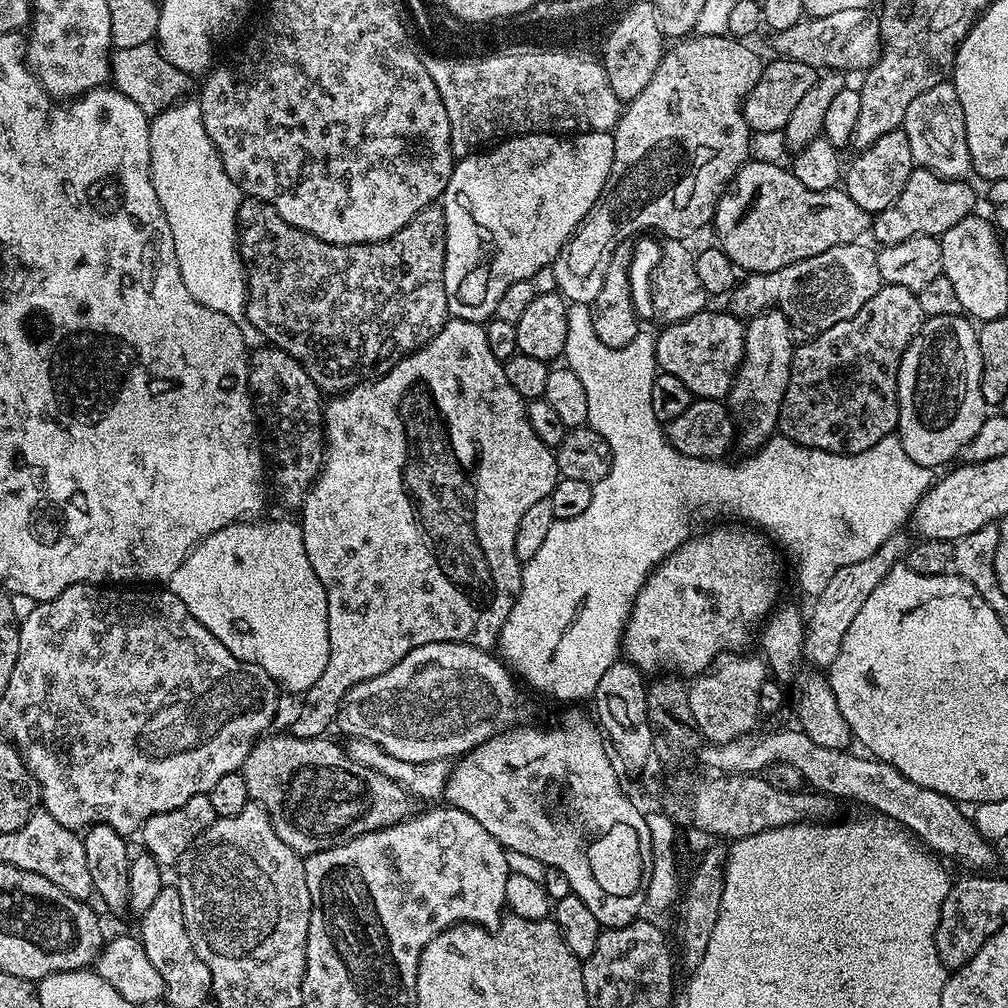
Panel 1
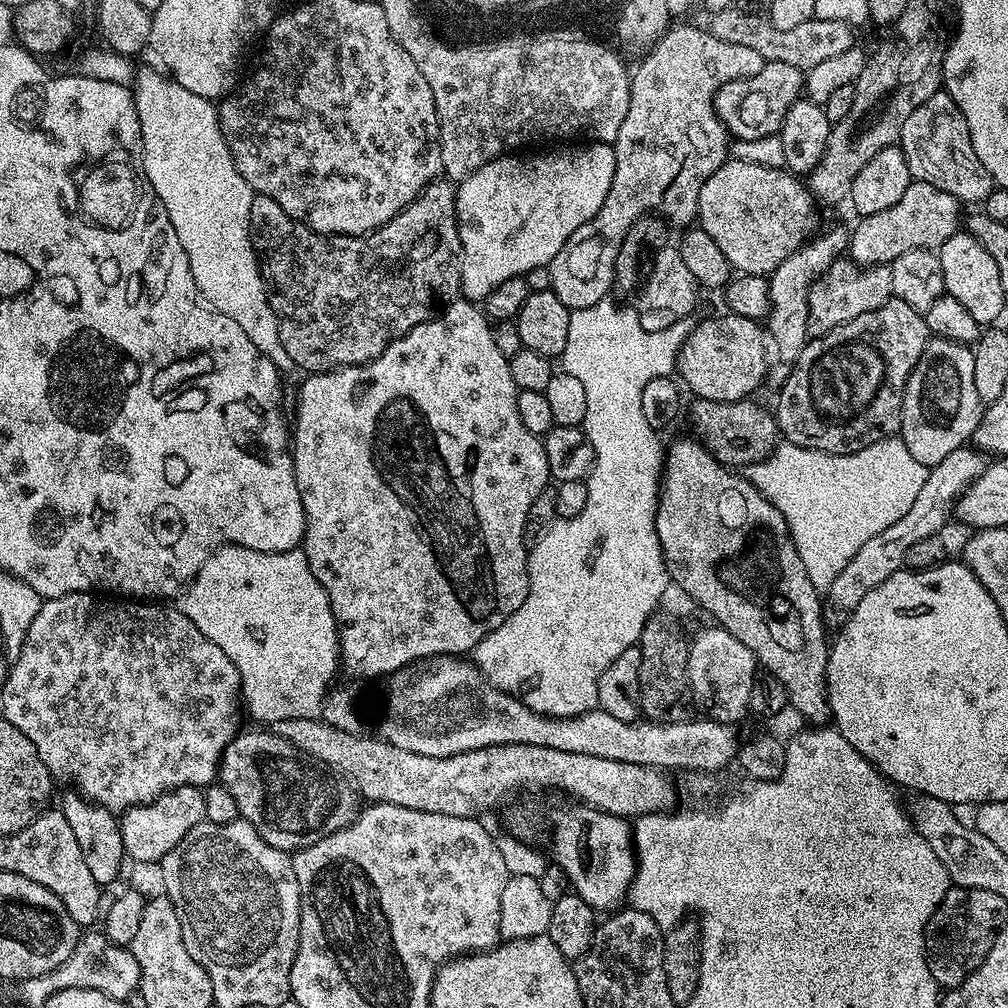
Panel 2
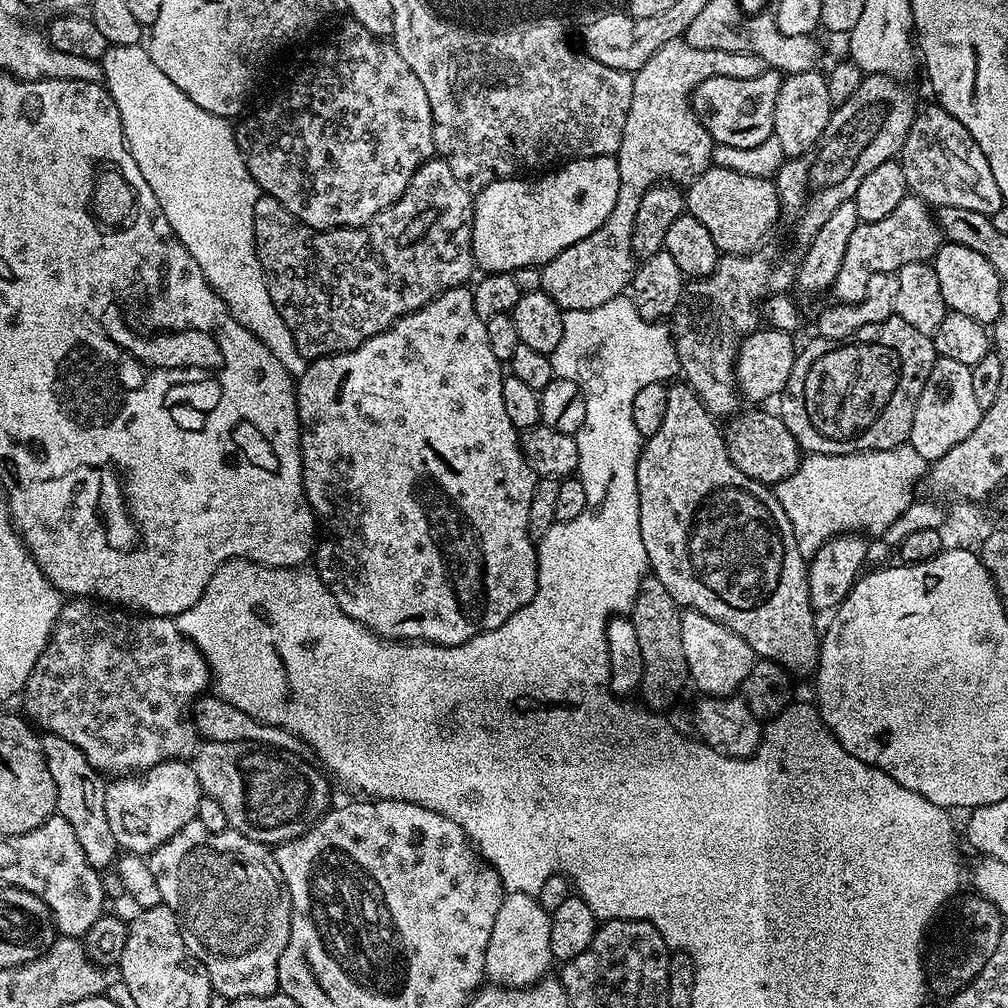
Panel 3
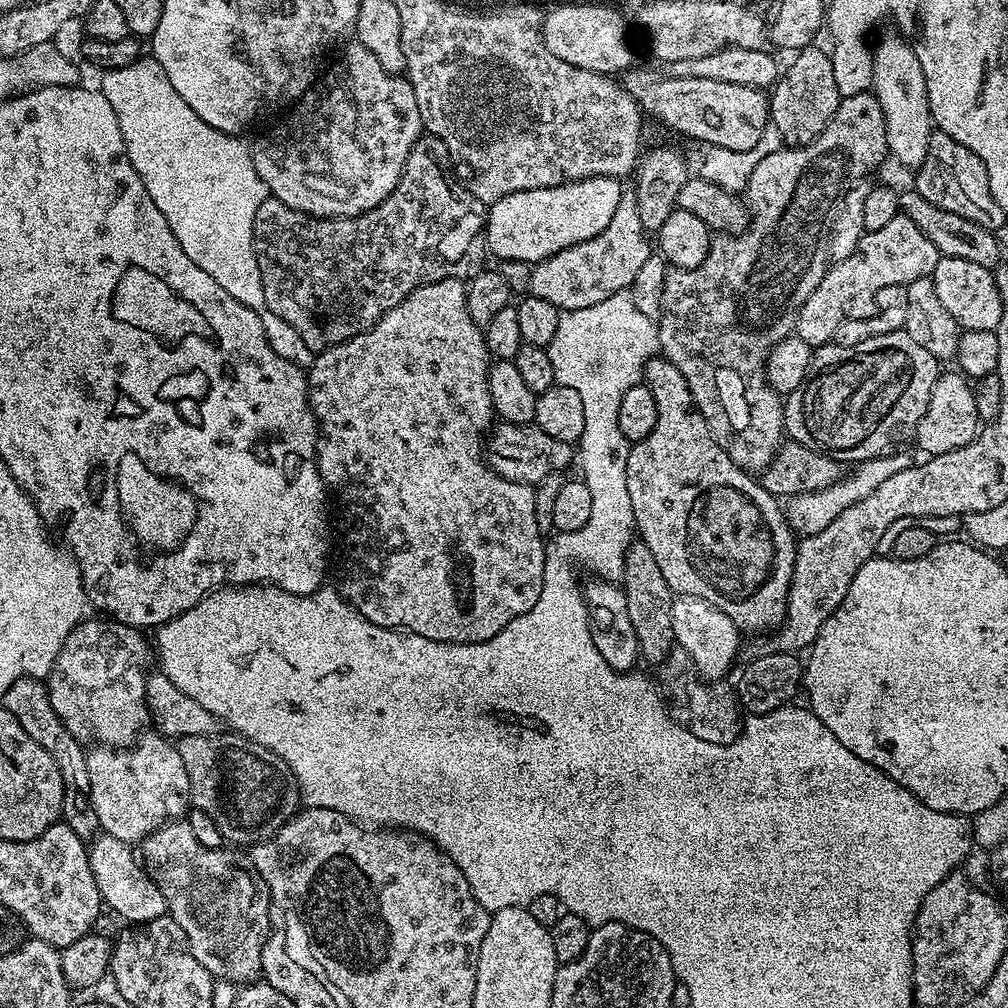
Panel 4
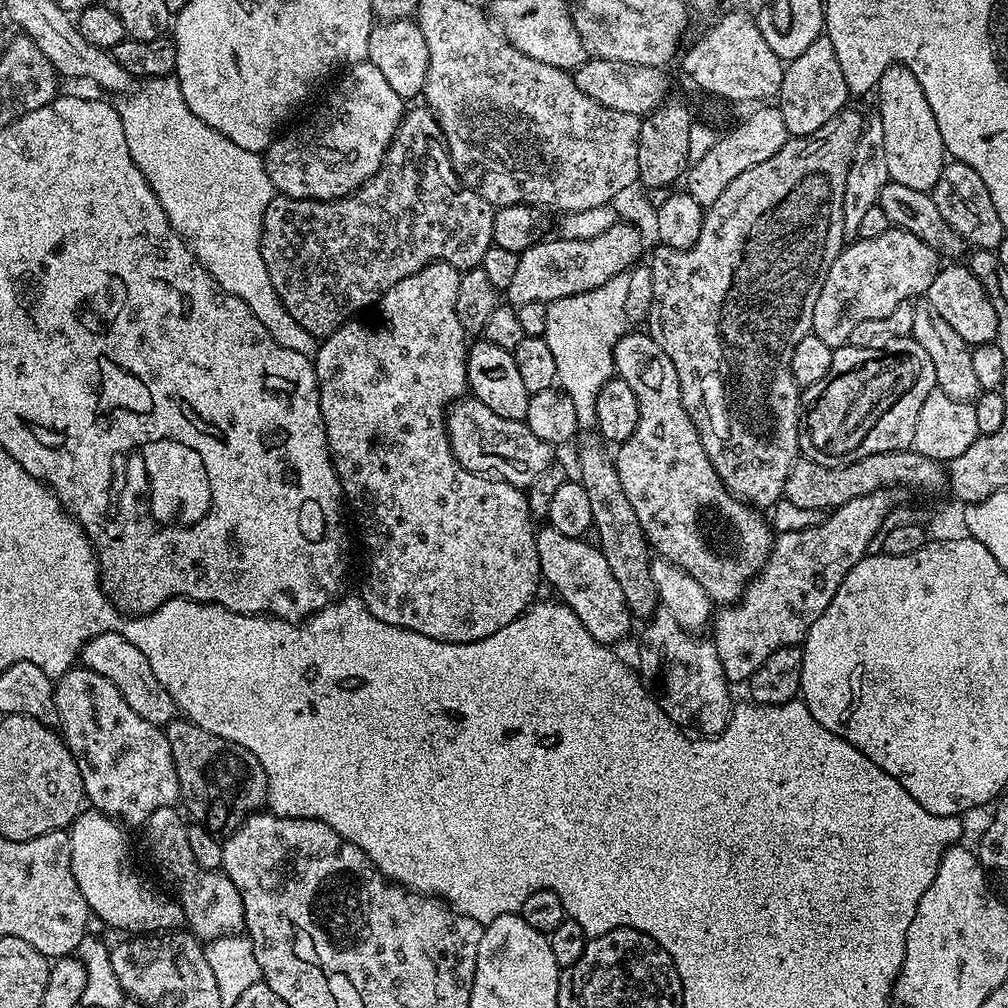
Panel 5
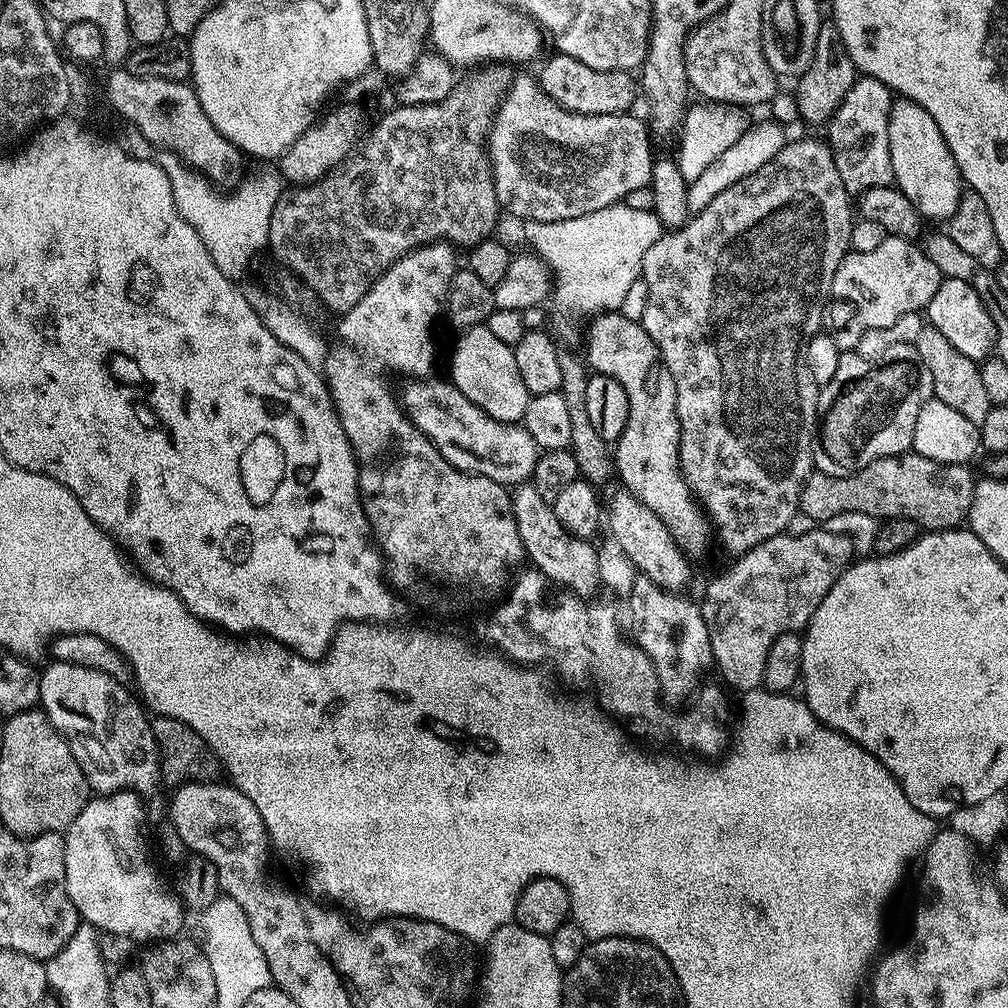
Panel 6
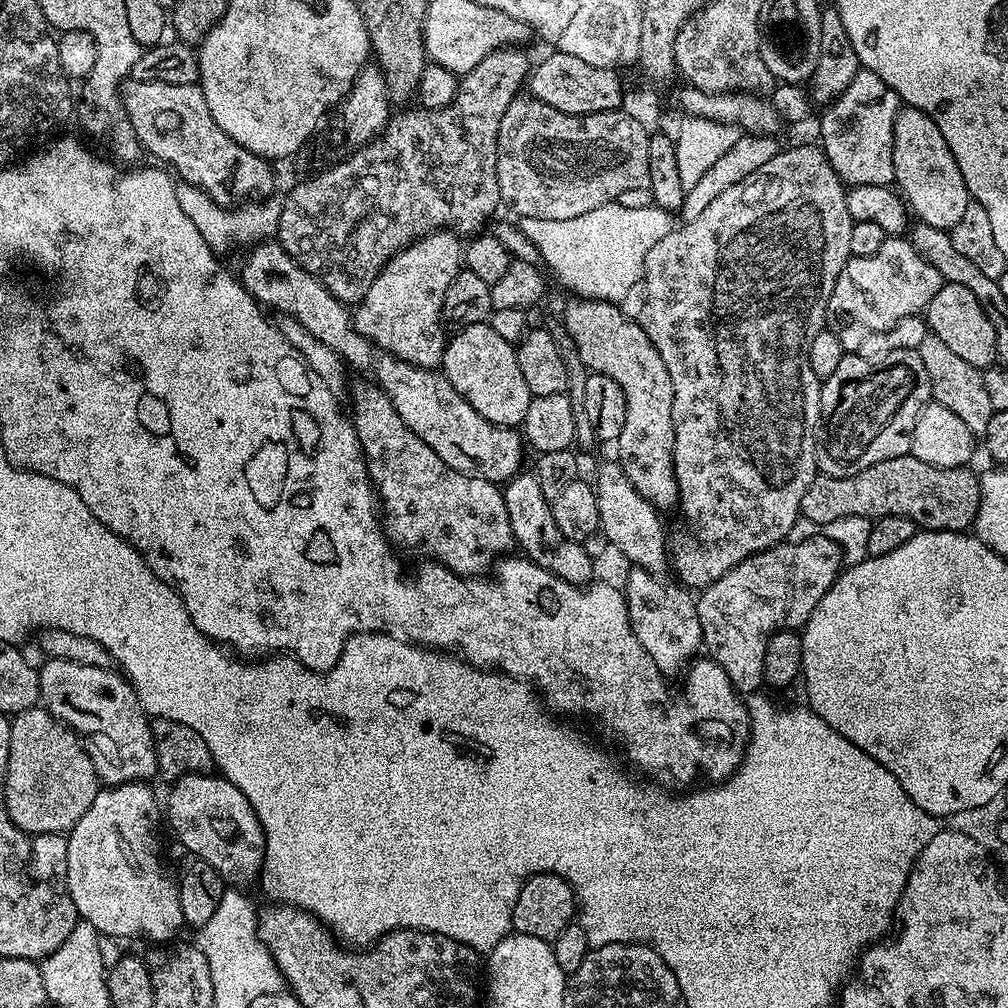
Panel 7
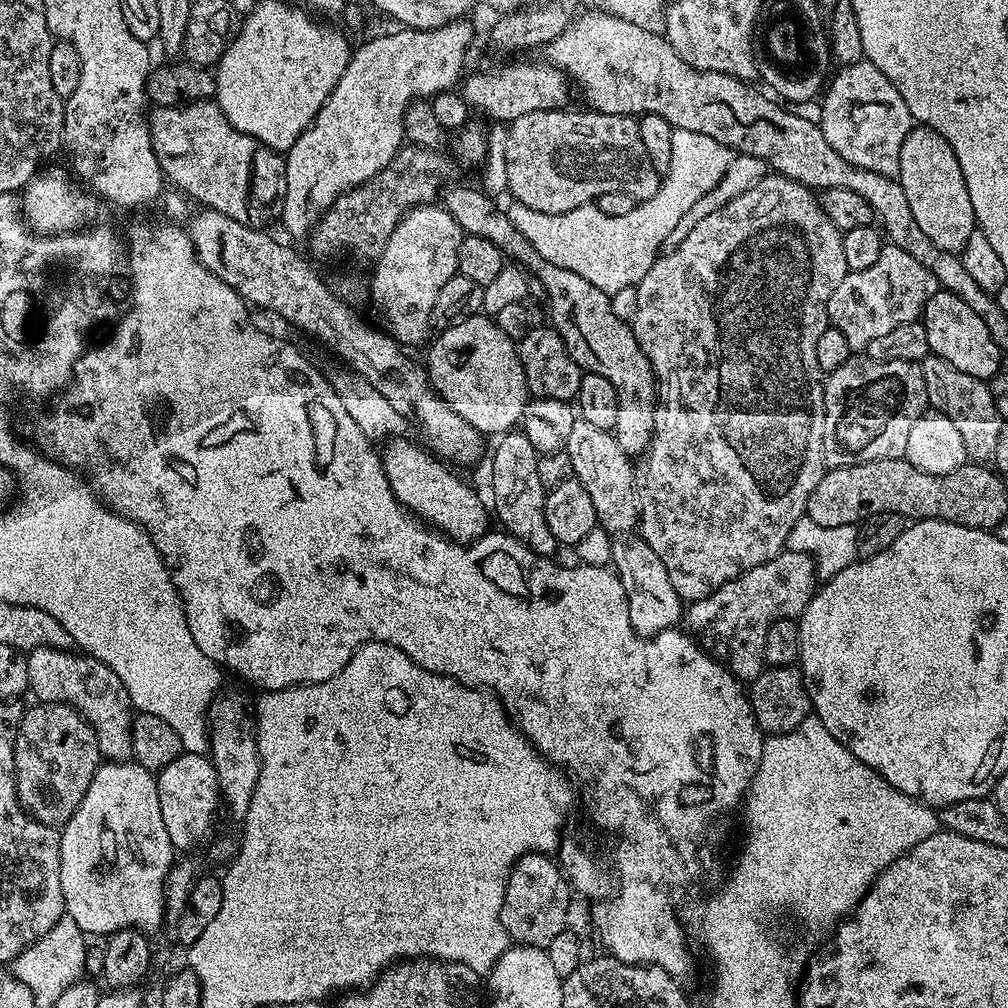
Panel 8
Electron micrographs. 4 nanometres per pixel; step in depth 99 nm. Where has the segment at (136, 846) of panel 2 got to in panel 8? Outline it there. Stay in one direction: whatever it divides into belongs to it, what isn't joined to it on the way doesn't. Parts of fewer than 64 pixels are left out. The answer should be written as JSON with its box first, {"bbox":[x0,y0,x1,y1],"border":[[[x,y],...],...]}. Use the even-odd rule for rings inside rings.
{"bbox":[27,648,134,762],"border":[[[35,648],[32,652],[27,653],[28,662],[28,683],[30,685],[31,695],[36,695],[35,699],[42,704],[68,704],[72,708],[76,708],[82,714],[82,718],[94,730],[94,734],[98,738],[98,746],[100,747],[100,755],[108,762],[124,762],[132,756],[132,718],[134,709],[130,698],[126,694],[126,686],[122,686],[122,678],[118,678],[118,674],[114,674],[114,670],[110,670],[110,666],[106,666],[100,660],[95,660],[93,656],[87,654],[77,654],[72,650],[62,648]]]}

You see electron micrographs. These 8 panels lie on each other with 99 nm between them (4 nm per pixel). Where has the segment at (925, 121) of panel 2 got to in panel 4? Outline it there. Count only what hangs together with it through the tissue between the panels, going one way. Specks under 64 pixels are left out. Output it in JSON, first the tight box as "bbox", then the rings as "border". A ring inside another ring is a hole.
{"bbox":[914,131,1006,230],"border":[[[933,131],[926,158],[915,169],[914,176],[914,191],[922,194],[926,202],[934,202],[934,206],[942,206],[942,210],[950,210],[950,214],[962,214],[962,218],[970,218],[970,222],[976,222],[983,228],[995,230],[1006,222],[1002,206],[998,206],[990,194],[990,178],[986,174],[986,166],[982,166],[982,158],[966,150],[962,142],[954,142],[950,134]]]}

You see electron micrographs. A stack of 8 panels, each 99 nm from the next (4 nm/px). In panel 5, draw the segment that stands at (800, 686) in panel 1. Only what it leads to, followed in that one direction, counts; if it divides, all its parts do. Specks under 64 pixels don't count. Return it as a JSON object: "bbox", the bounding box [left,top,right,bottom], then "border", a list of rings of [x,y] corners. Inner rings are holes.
{"bbox":[612,330,774,606],"border":[[[632,330],[617,342],[612,357],[616,363],[615,375],[624,380],[626,386],[634,390],[634,398],[638,398],[638,426],[628,441],[615,449],[614,461],[618,479],[634,506],[645,538],[657,557],[669,560],[690,574],[690,578],[710,594],[713,602],[731,606],[739,601],[752,579],[764,569],[772,552],[774,529],[763,511],[745,504],[720,481],[690,414],[686,414],[682,406],[678,370],[674,370],[674,362],[666,358],[666,350],[662,350],[647,331]]]}

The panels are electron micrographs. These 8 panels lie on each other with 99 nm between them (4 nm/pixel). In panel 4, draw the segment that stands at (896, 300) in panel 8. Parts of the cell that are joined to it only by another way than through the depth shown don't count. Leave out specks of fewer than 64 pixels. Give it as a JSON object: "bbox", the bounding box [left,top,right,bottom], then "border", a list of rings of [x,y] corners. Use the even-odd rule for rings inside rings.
{"bbox":[795,214,940,350],"border":[[[903,214],[890,218],[890,223],[882,226],[882,230],[865,232],[864,237],[858,242],[854,254],[850,254],[850,258],[835,261],[829,267],[822,282],[818,282],[814,294],[810,294],[810,298],[806,298],[799,314],[796,315],[795,335],[800,336],[802,342],[806,342],[814,350],[824,344],[833,343],[838,326],[842,326],[842,322],[854,318],[870,318],[876,313],[876,292],[878,290],[899,284],[906,286],[923,276],[931,277],[934,266],[938,266],[940,257],[938,246],[934,246],[934,242],[930,242],[930,238],[926,238],[926,234],[922,234],[922,230],[918,230],[918,226],[914,226],[914,222],[910,222],[910,218],[906,218]]]}

